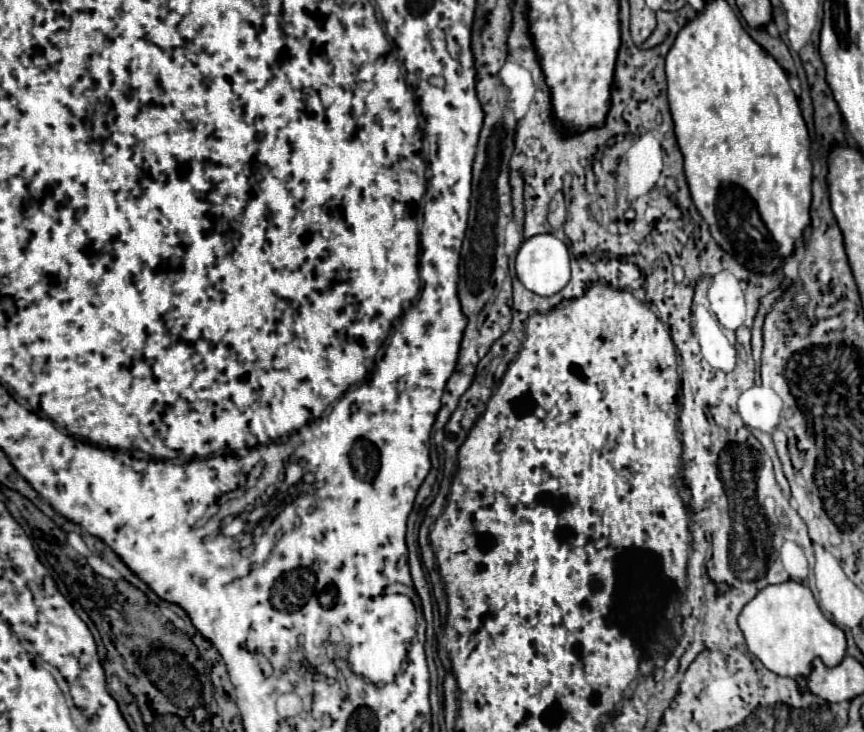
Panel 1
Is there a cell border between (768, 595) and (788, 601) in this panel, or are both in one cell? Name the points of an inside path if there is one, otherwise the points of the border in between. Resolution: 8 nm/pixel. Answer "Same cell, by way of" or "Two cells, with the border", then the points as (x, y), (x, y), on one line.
Same cell, by way of (778, 595)

